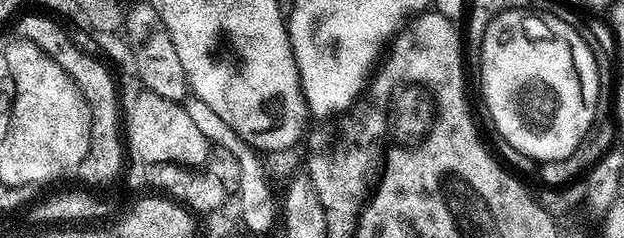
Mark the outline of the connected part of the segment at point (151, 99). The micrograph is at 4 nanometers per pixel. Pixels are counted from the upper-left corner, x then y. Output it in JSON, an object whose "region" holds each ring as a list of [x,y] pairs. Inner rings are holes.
{"region":[[[143,91],[139,99],[131,101],[132,119],[125,124],[126,129],[133,133],[136,148],[144,157],[160,160],[192,161],[204,166],[209,159],[211,148],[209,141],[195,128],[191,115],[187,115],[184,104],[163,99],[163,95],[155,95]]]}

